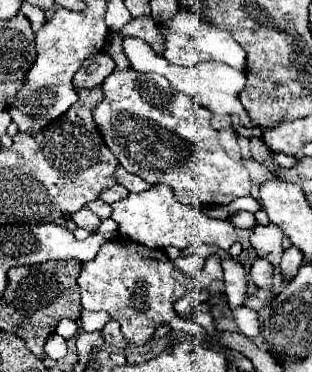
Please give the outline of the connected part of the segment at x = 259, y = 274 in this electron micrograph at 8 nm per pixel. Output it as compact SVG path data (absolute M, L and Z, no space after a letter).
M257 258L251 264L251 280L257 288L273 288L273 266L263 258Z

